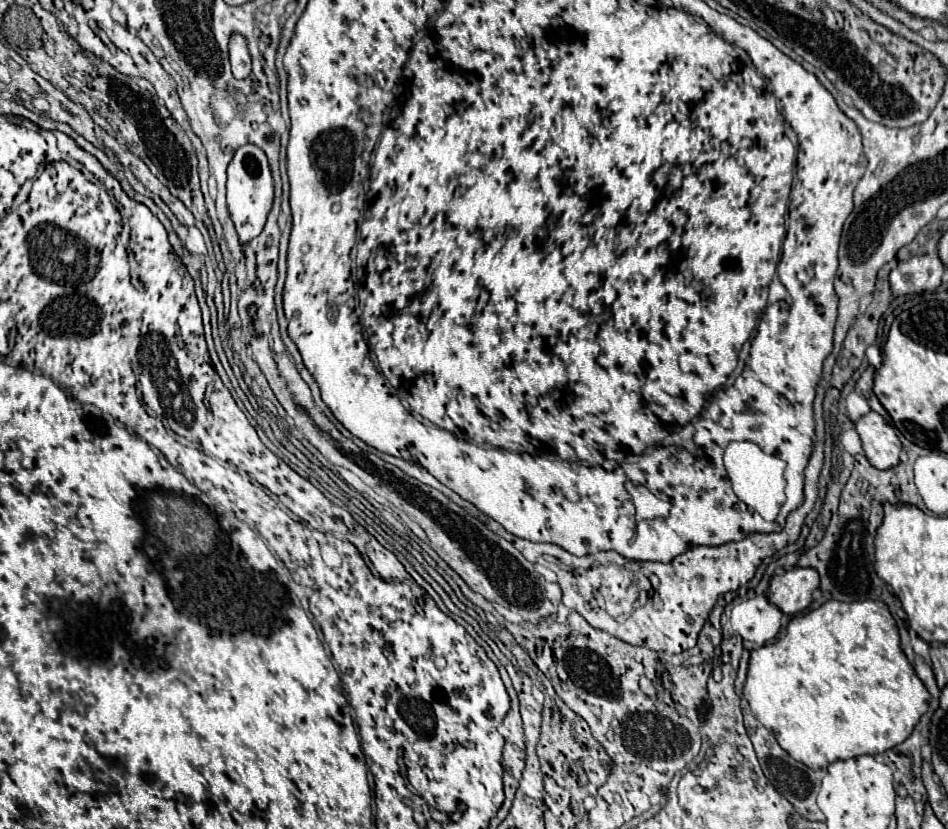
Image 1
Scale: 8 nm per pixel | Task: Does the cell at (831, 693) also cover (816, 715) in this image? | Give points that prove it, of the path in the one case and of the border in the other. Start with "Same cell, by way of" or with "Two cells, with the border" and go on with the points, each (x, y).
Same cell, by way of (822, 705)

